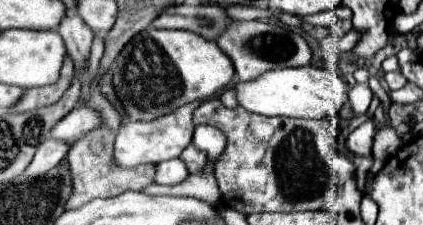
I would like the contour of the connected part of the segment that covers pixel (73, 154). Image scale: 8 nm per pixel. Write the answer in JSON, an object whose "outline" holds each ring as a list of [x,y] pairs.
{"outline":[[[91,91],[91,99],[85,103],[89,107],[95,107],[103,115],[103,127],[87,133],[83,139],[79,139],[75,145],[71,145],[67,153],[69,169],[71,169],[71,179],[73,179],[73,191],[67,199],[67,209],[77,209],[97,197],[115,197],[125,191],[141,191],[147,185],[153,183],[155,177],[155,165],[139,165],[135,169],[121,169],[113,161],[113,141],[121,123],[119,111],[97,91]]]}

